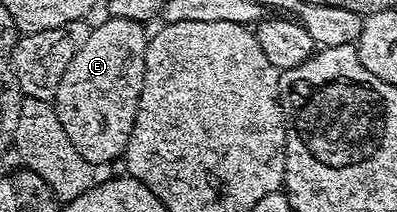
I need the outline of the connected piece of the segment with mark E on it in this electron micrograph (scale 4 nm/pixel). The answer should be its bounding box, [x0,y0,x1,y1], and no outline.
[51,16,145,163]

